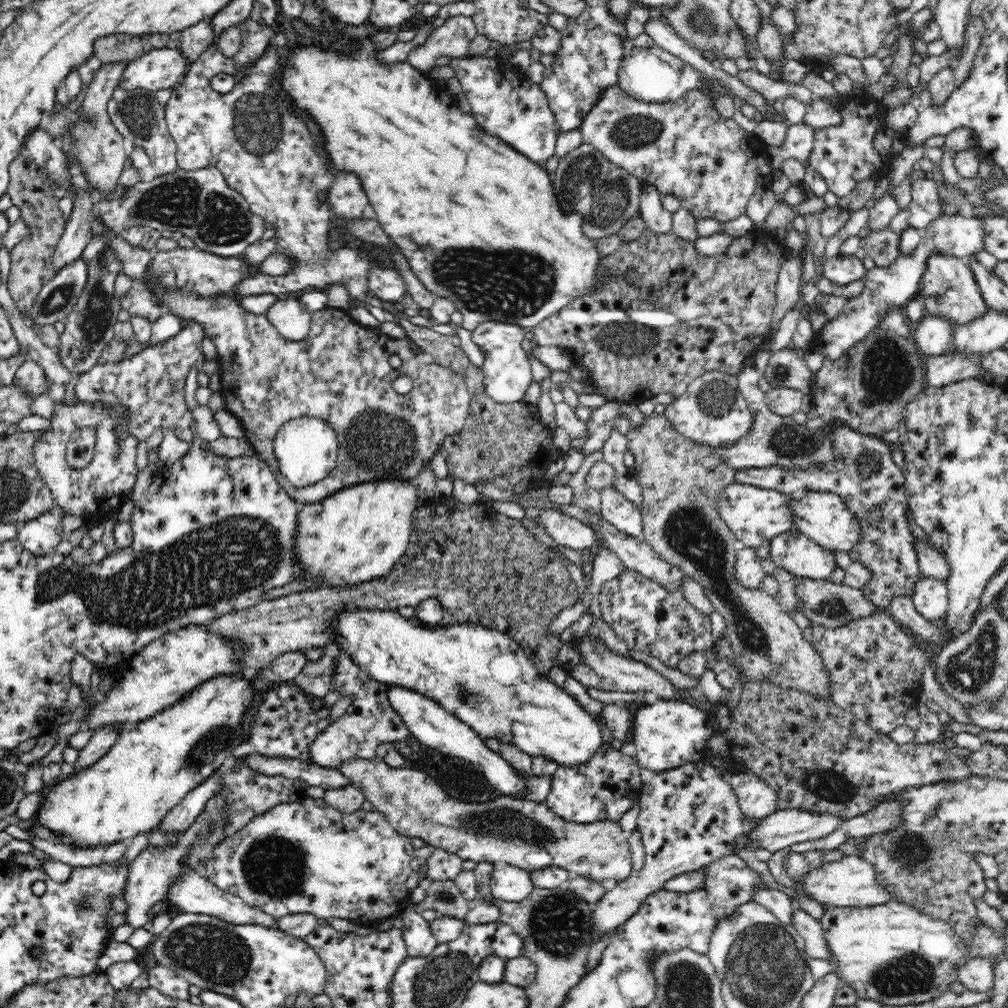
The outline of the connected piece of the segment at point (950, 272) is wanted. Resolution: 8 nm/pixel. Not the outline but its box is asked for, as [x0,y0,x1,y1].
[919,251,988,325]

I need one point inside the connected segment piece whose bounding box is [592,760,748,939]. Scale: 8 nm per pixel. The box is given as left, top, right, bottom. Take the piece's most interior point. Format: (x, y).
(690, 816)

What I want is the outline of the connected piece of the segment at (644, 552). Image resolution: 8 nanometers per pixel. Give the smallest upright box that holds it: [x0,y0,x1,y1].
[596,520,685,592]

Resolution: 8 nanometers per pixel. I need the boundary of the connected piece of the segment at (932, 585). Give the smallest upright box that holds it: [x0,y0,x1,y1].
[909,577,949,621]

